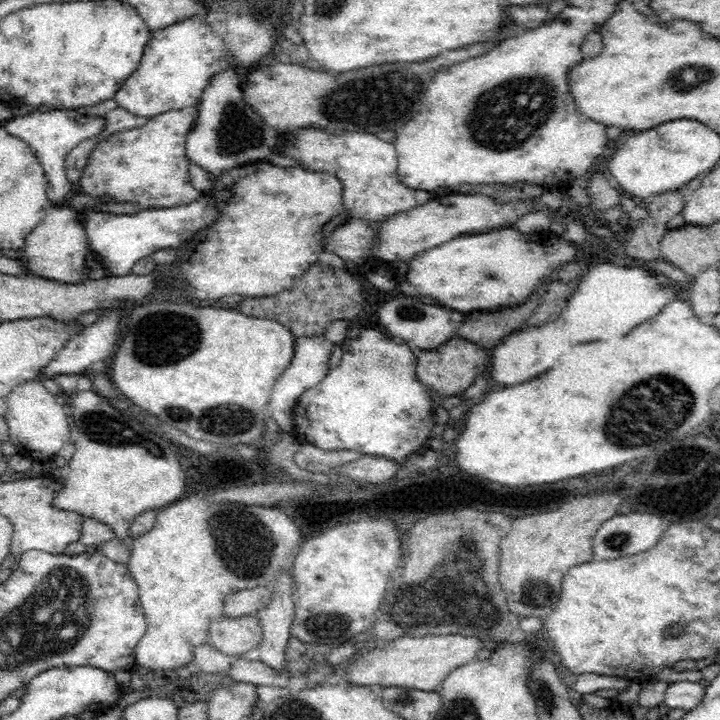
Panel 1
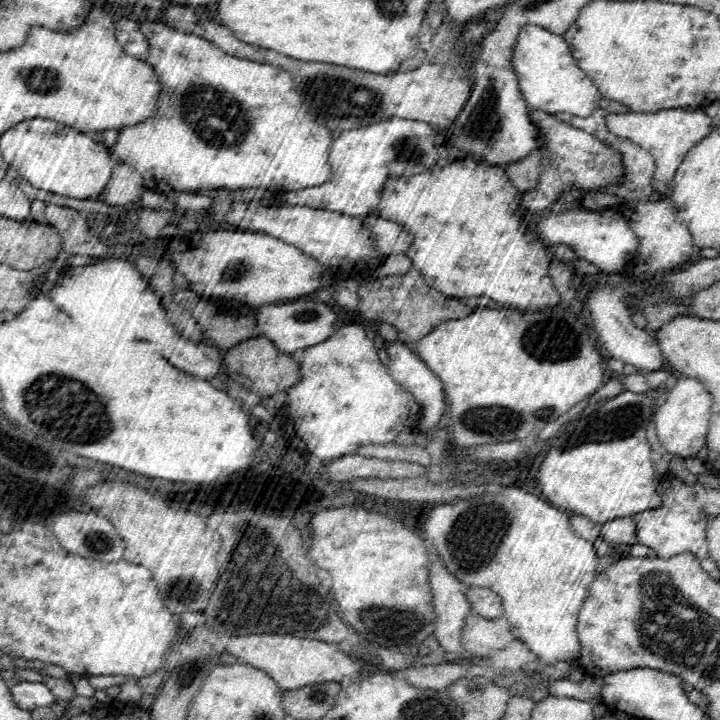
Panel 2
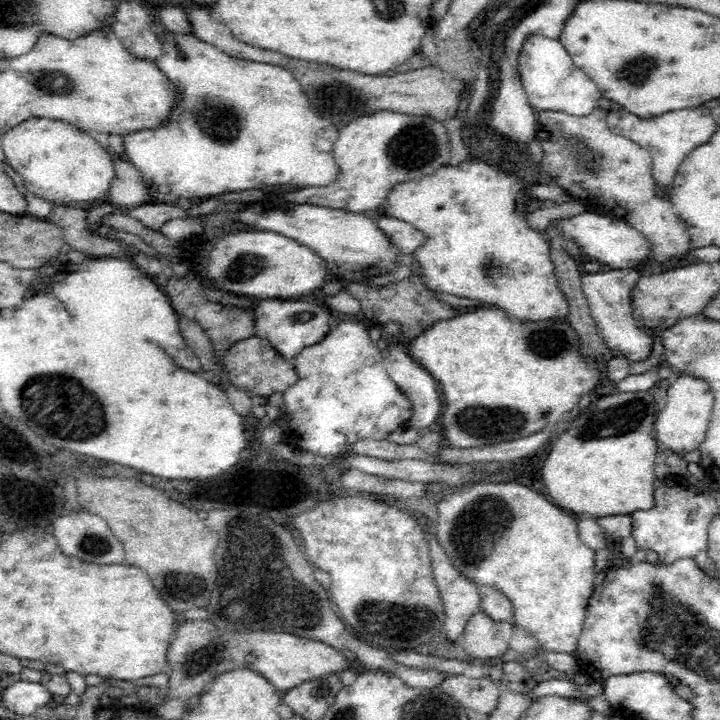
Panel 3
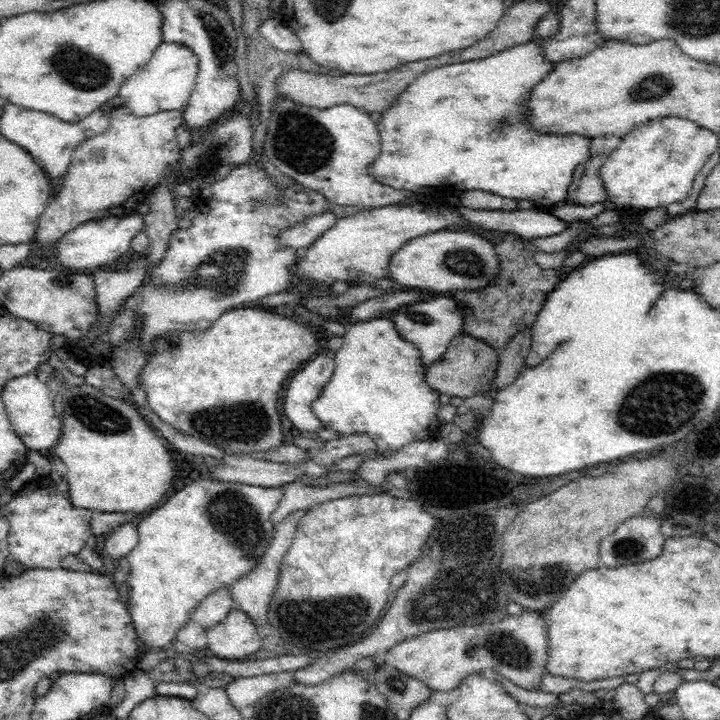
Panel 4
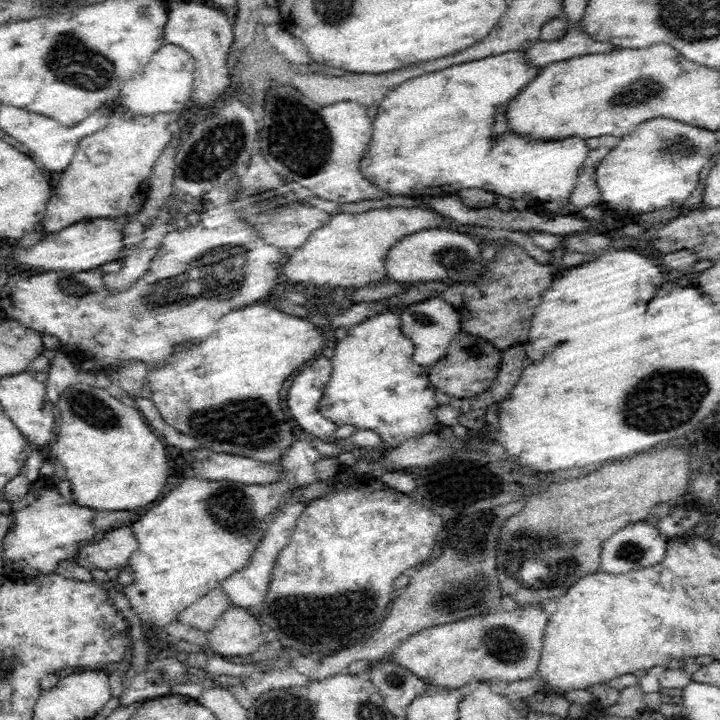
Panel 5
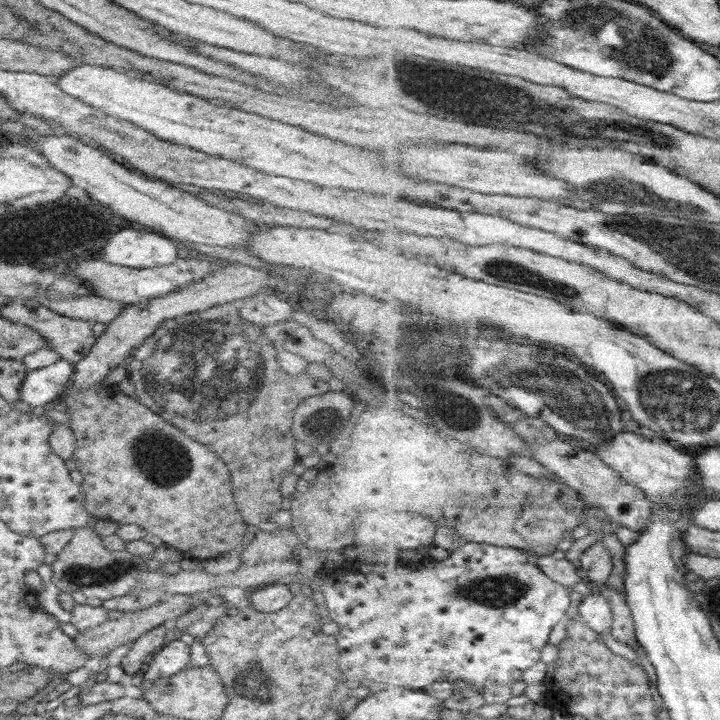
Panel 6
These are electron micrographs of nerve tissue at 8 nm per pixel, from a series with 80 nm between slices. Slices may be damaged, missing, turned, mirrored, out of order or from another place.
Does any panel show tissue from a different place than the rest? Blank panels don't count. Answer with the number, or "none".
6

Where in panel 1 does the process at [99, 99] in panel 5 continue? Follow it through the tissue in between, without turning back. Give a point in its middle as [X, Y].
[72, 55]

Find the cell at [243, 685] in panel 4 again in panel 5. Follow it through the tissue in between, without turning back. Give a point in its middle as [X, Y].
[289, 677]

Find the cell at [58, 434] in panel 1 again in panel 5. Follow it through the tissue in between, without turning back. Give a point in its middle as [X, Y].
[23, 399]

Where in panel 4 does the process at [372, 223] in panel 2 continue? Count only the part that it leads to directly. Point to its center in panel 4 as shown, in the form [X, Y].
[300, 236]

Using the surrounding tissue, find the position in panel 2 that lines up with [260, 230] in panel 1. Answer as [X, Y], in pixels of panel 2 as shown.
[459, 230]

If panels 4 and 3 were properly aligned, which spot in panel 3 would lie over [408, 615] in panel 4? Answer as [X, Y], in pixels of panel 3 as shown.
[311, 615]

